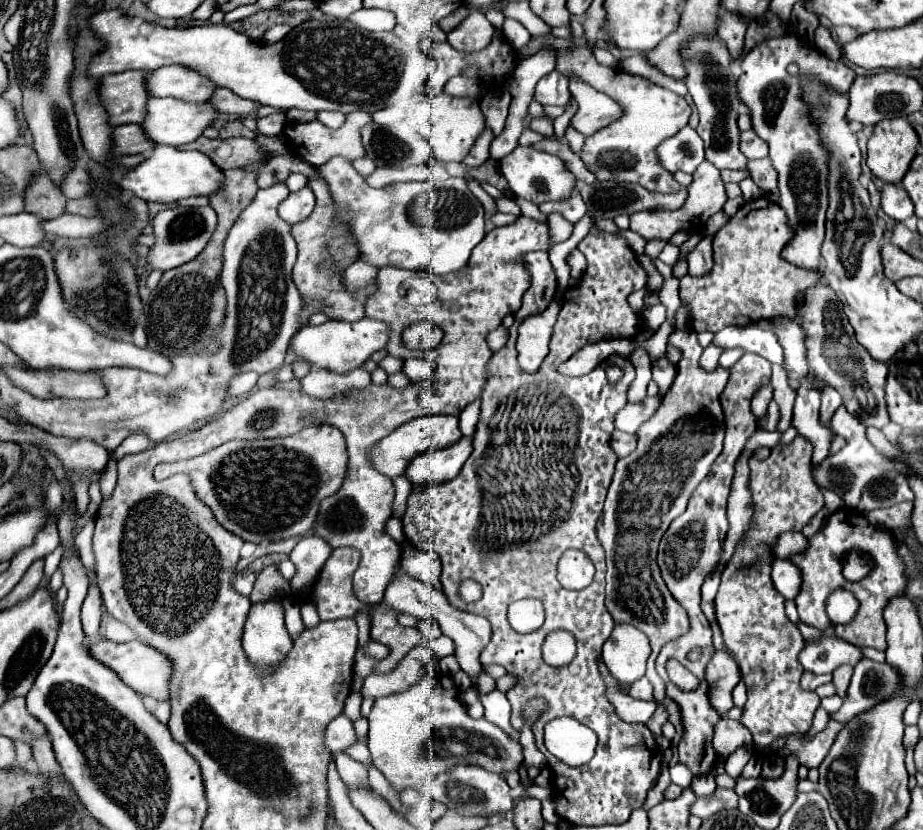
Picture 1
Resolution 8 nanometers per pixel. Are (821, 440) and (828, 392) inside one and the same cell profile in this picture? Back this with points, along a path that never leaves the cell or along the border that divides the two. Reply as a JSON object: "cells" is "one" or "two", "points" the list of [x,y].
{"cells":"two","points":[[813,385],[816,388],[816,393],[818,393],[820,396],[821,420],[827,426],[829,426]]}

